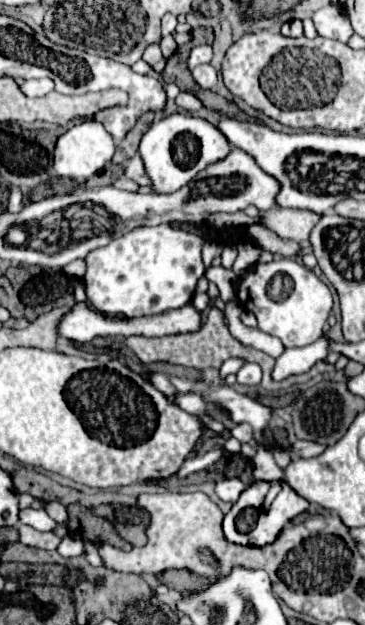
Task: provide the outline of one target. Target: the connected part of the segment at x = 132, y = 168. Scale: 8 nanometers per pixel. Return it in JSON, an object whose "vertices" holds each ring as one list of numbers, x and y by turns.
{"vertices":[[134,154,130,160,126,160,124,166,126,166,126,170,124,170,124,176,126,176,126,178,138,182,140,186,150,186,150,184,152,184,150,178,148,178,148,174,146,174,144,162,142,162,142,158,140,158,138,154]]}

